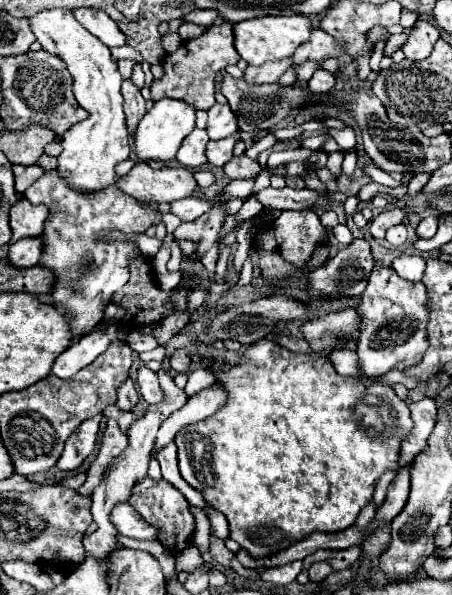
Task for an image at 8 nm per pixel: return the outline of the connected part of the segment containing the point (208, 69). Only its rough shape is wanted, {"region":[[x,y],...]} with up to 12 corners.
{"region":[[232,24],[164,58],[152,100],[212,108],[214,78],[240,60]]}

